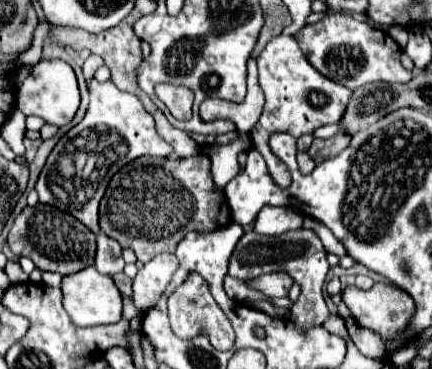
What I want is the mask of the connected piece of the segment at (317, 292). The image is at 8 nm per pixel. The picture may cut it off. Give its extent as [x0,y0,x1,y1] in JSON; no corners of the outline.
[228,227,330,328]

